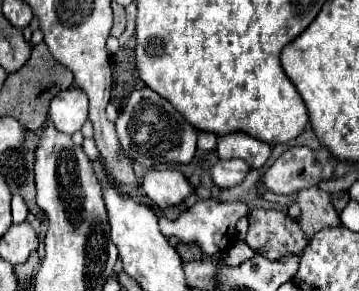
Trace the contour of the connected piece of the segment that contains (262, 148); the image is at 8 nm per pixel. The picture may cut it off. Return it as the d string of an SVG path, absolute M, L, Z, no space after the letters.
M229 133L219 137L219 145L217 145L217 157L219 159L243 159L247 161L249 167L253 169L261 169L265 165L265 161L269 159L269 145L263 141L257 141L253 137L249 137L247 133Z

